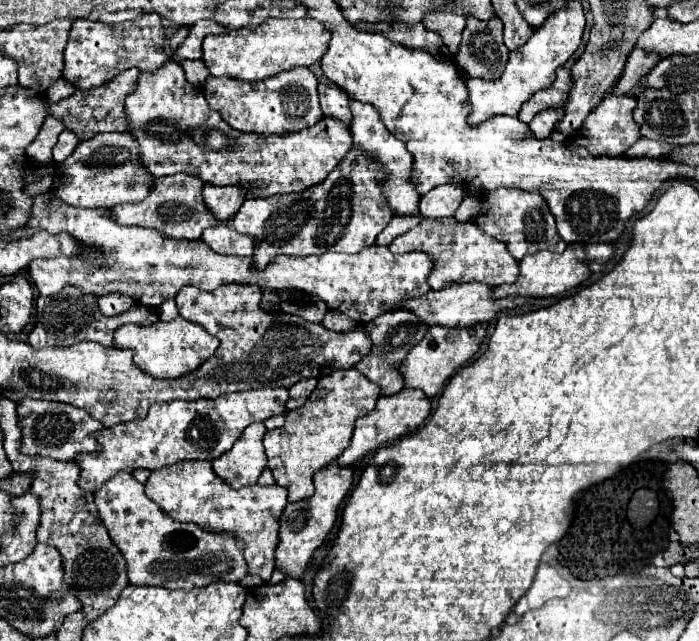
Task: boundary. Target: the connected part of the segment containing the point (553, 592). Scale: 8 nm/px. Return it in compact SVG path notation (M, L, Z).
M542 564L536 572L536 578L530 586L530 590L518 600L518 604L514 606L514 614L522 616L524 612L532 610L532 608L540 608L544 602L552 600L552 598L566 598L570 594L570 584L558 576L558 572L548 566Z

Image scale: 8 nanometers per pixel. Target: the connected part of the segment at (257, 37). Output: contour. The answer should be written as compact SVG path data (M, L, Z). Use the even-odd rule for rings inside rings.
M310 16L300 20L266 20L266 24L262 24L262 28L256 28L254 32L242 28L230 30L222 36L206 36L202 44L202 60L214 76L228 74L238 80L258 82L298 66L312 66L324 56L328 42L330 30Z

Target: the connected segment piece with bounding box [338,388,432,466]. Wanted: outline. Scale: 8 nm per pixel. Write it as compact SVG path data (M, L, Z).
M404 388L402 392L398 392L394 396L380 396L378 402L376 402L376 408L370 414L356 420L352 442L342 452L342 456L338 458L338 464L350 466L350 464L358 462L360 458L364 458L368 452L374 452L380 446L384 446L386 442L392 442L396 438L402 438L402 436L410 434L430 416L430 410L432 410L430 398L426 398L424 392L418 392L418 390L412 390L412 388Z

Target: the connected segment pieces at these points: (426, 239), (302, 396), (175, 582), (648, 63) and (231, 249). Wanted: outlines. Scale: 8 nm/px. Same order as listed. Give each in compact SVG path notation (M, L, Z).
M454 218L446 220L422 220L410 232L398 236L390 244L390 252L426 252L434 260L430 274L430 290L442 290L446 284L464 284L464 282L484 282L490 286L514 284L518 278L518 262L510 256L508 248L494 240L492 236L478 230L476 224L460 224Z
M302 378L298 384L294 384L290 388L290 400L286 404L288 410L294 410L294 408L302 406L308 400L308 396L314 388L316 388L316 378Z
M118 472L94 498L110 538L126 558L130 584L192 590L218 580L240 582L248 574L242 554L244 542L238 540L234 532L208 532L198 524L172 520L144 494L144 486L128 472Z
M634 48L632 54L628 56L622 78L614 86L614 94L628 94L632 88L636 88L640 84L640 80L658 64L658 60L662 60L660 54L642 50L642 48Z
M220 224L216 228L208 228L202 234L202 240L218 254L224 256L252 256L254 254L254 236L240 234L228 224Z

